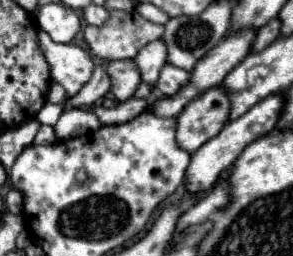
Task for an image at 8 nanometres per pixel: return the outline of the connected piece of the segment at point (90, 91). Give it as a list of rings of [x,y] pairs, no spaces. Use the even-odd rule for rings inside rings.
[[[99,65],[99,67],[95,67],[91,81],[73,99],[67,101],[67,109],[79,107],[79,105],[89,107],[97,99],[103,99],[109,93],[109,89],[111,89],[111,79],[107,77],[107,69],[105,69],[105,65]]]

